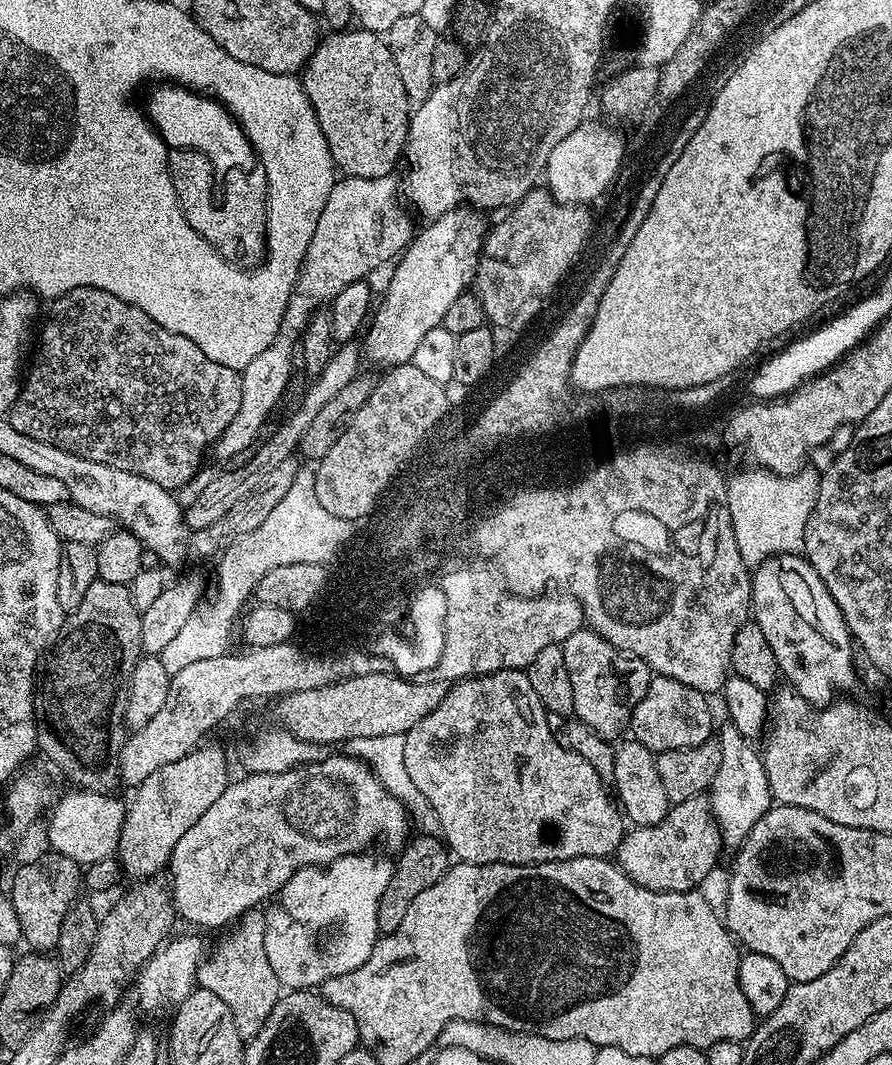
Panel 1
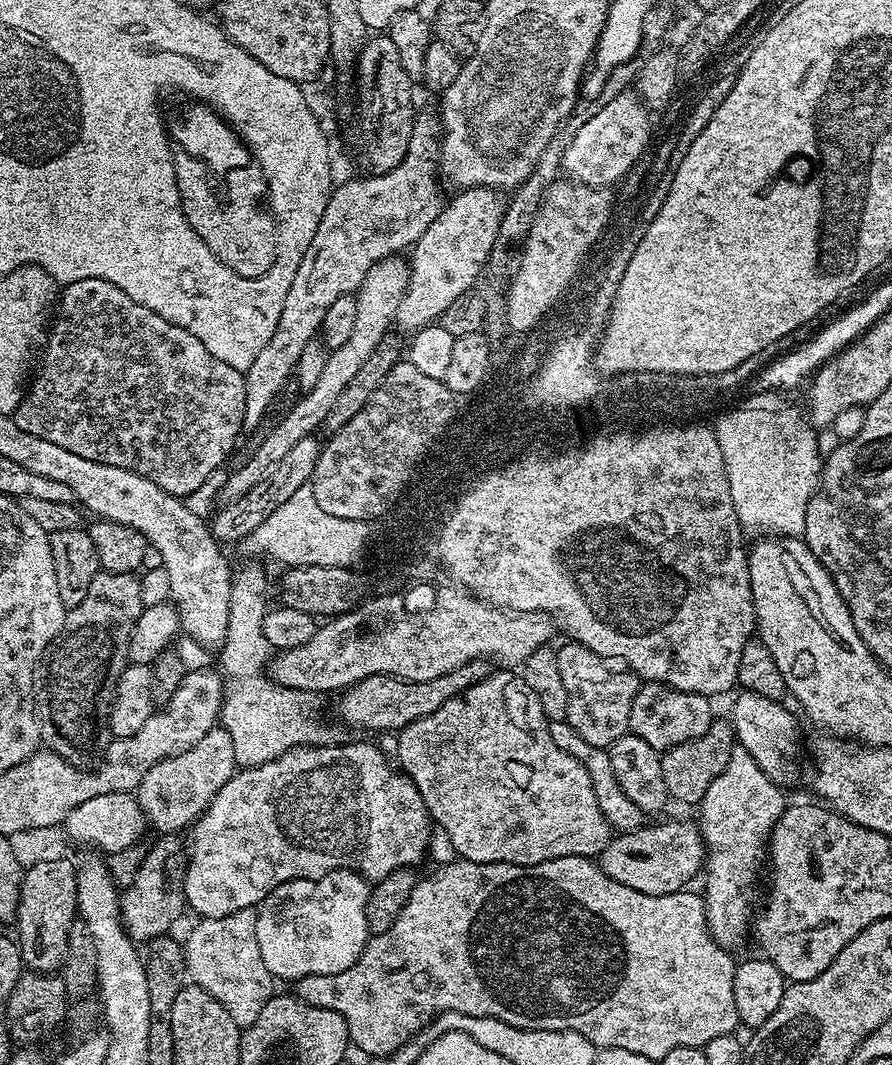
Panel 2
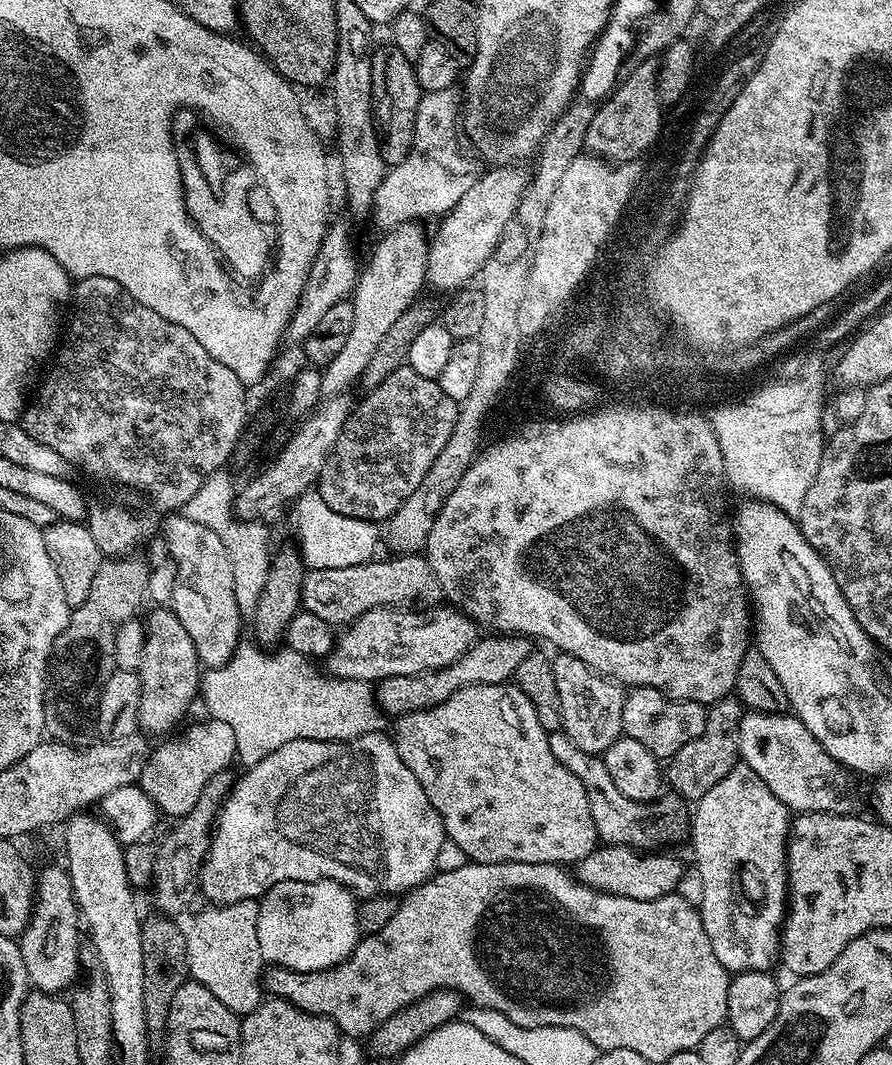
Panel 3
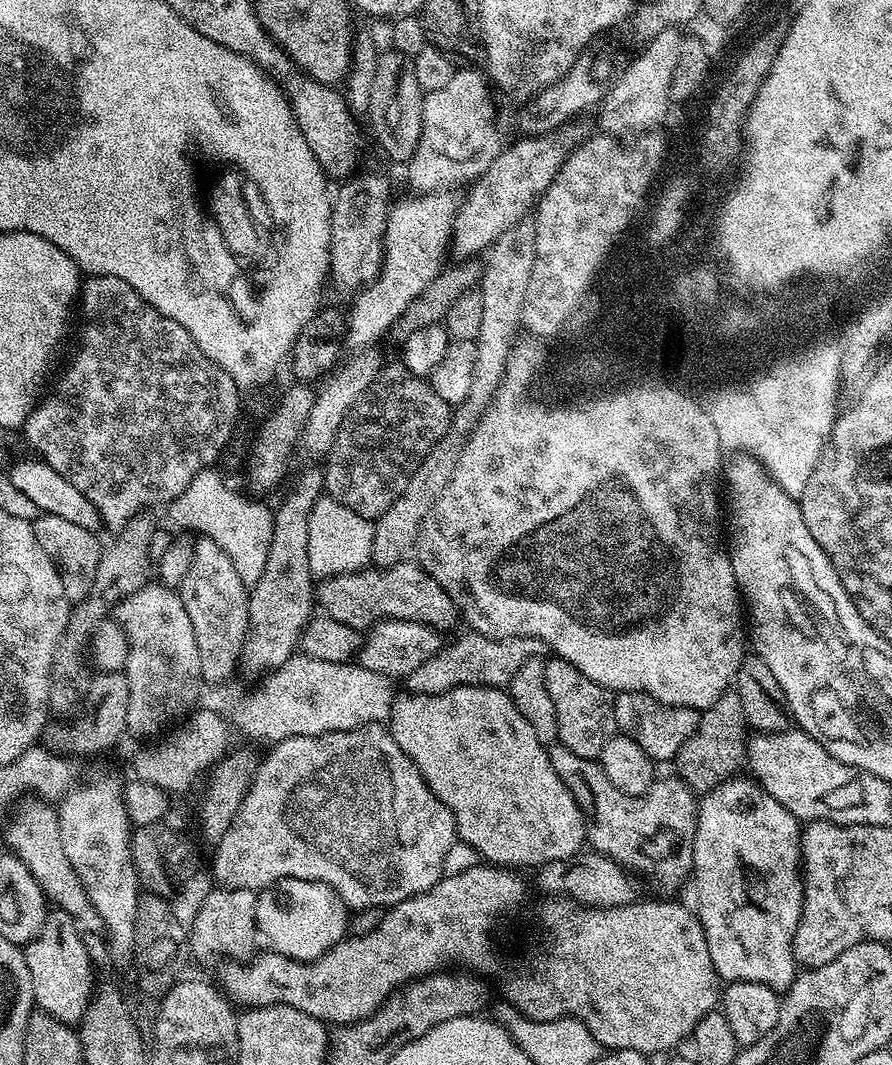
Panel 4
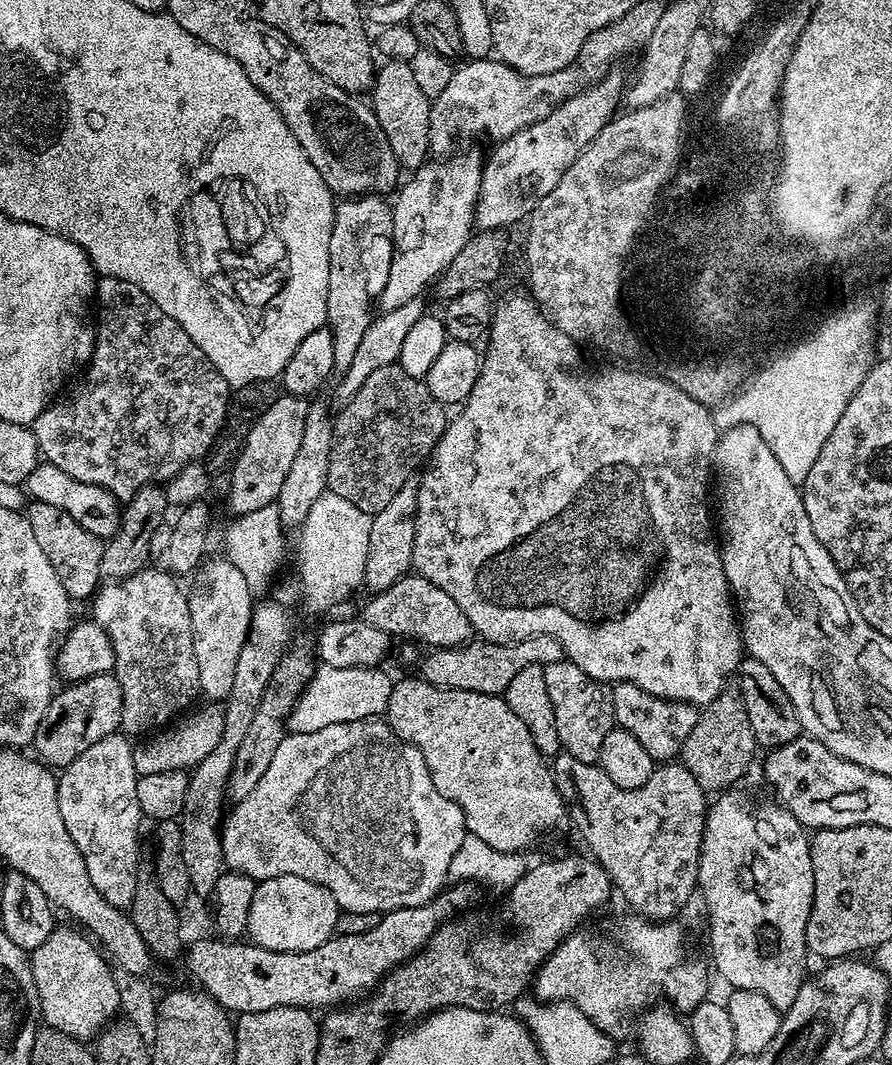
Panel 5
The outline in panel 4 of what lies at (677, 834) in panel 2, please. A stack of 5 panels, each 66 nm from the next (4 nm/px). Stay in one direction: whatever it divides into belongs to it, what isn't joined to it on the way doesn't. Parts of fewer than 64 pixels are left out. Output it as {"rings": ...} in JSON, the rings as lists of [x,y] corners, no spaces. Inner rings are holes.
{"rings":[[[581,850],[565,860],[541,864],[535,876],[535,887],[540,887],[541,893],[579,902],[585,908],[617,908],[637,899],[637,877],[600,852]]]}

